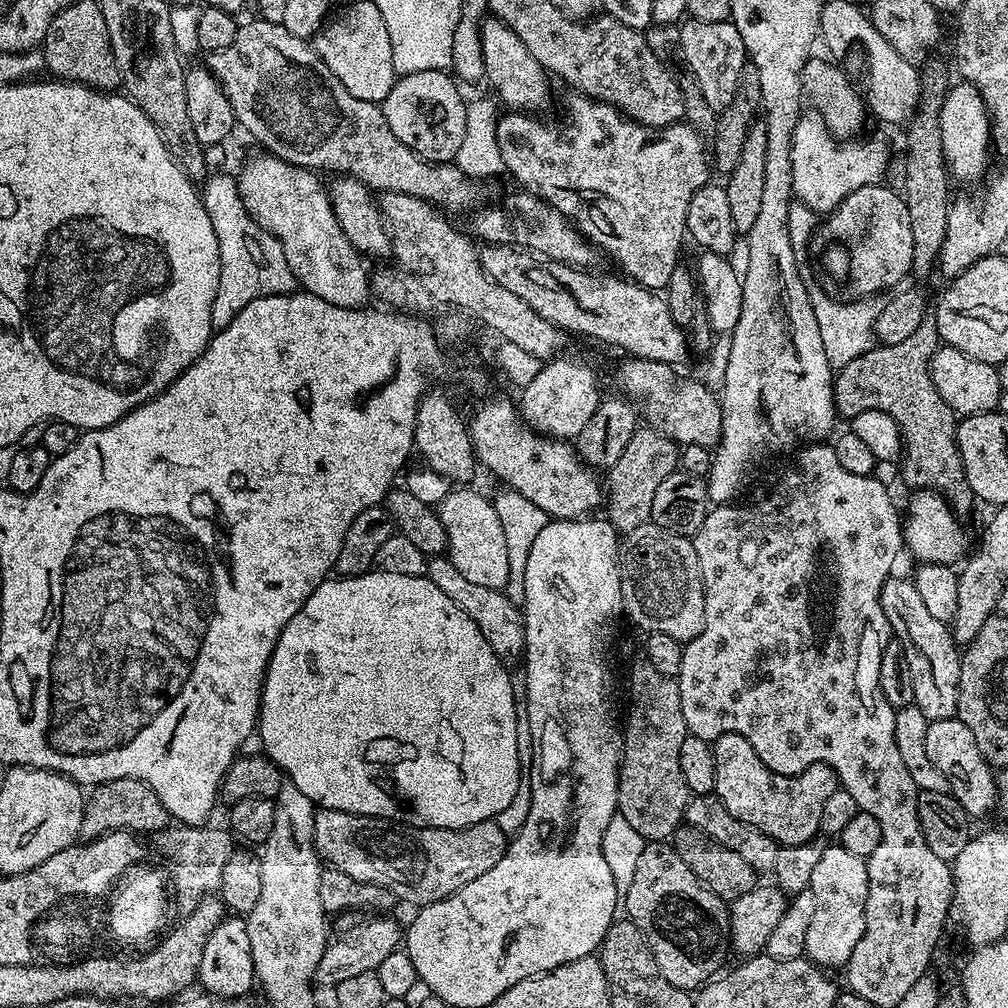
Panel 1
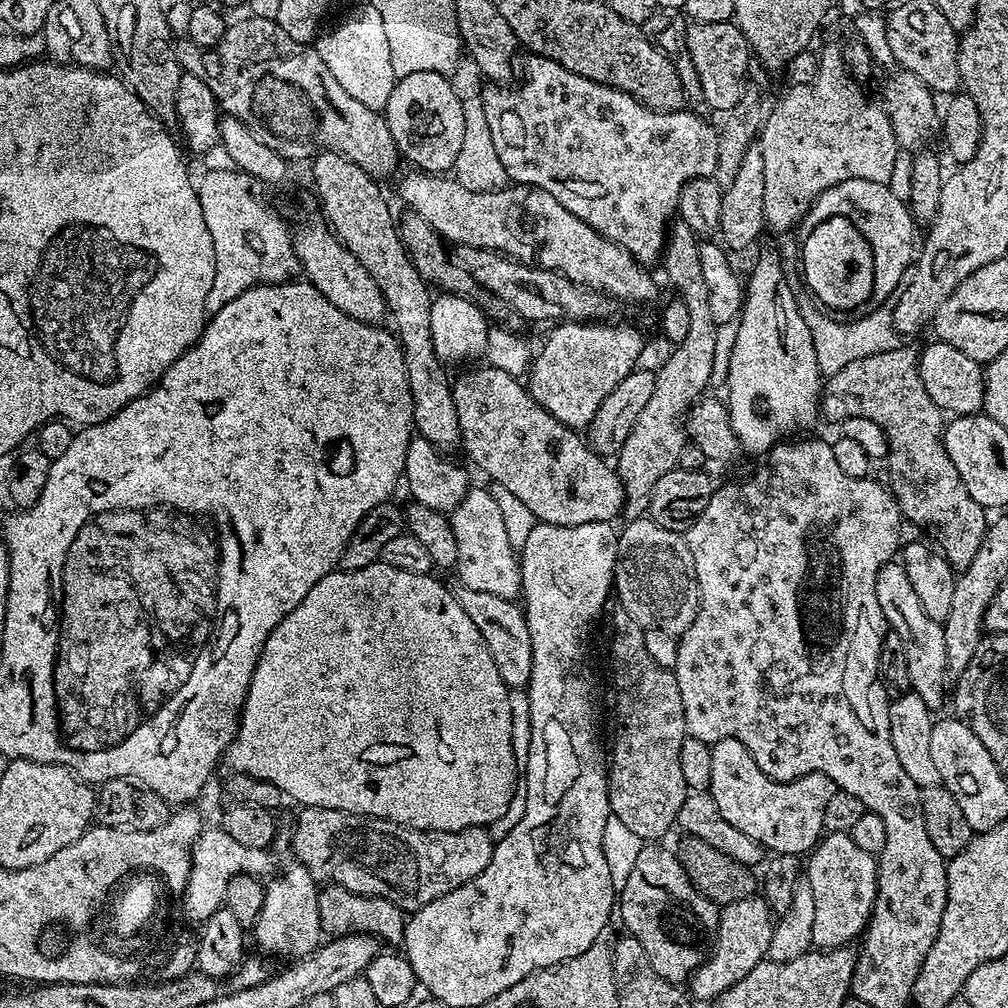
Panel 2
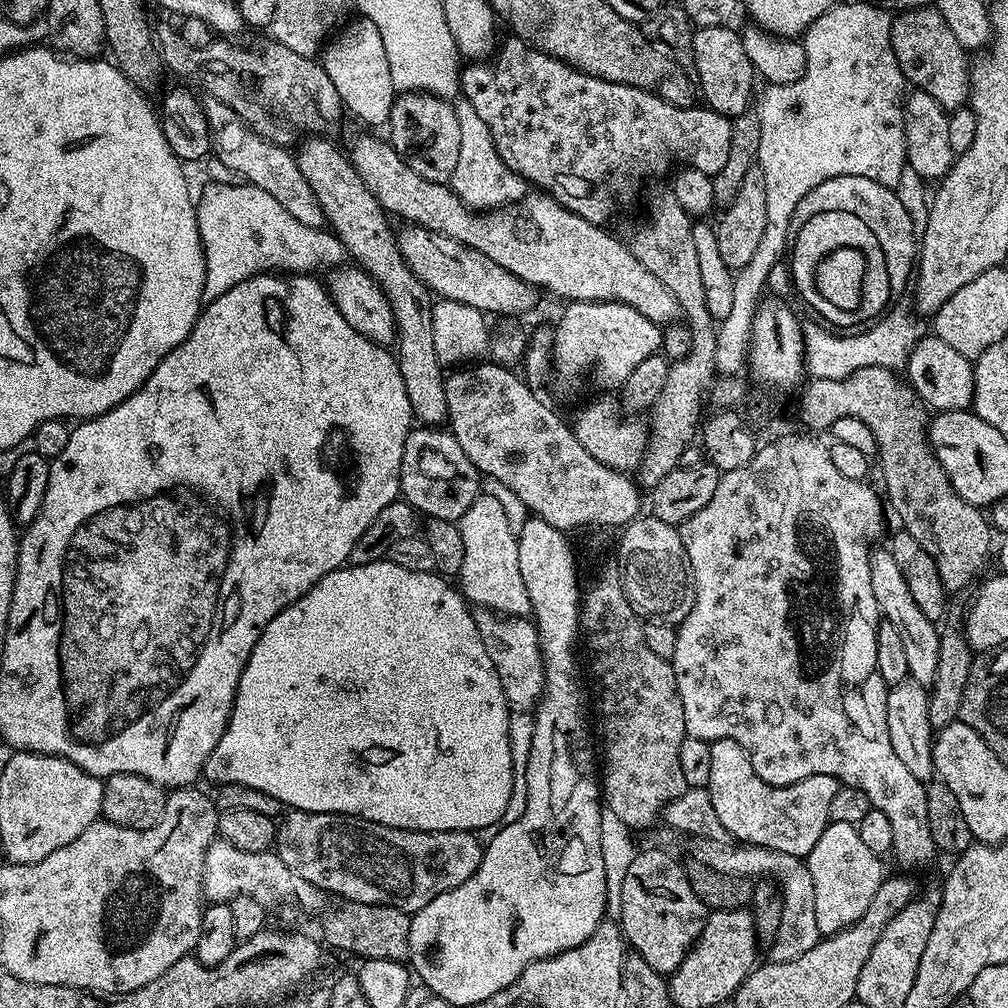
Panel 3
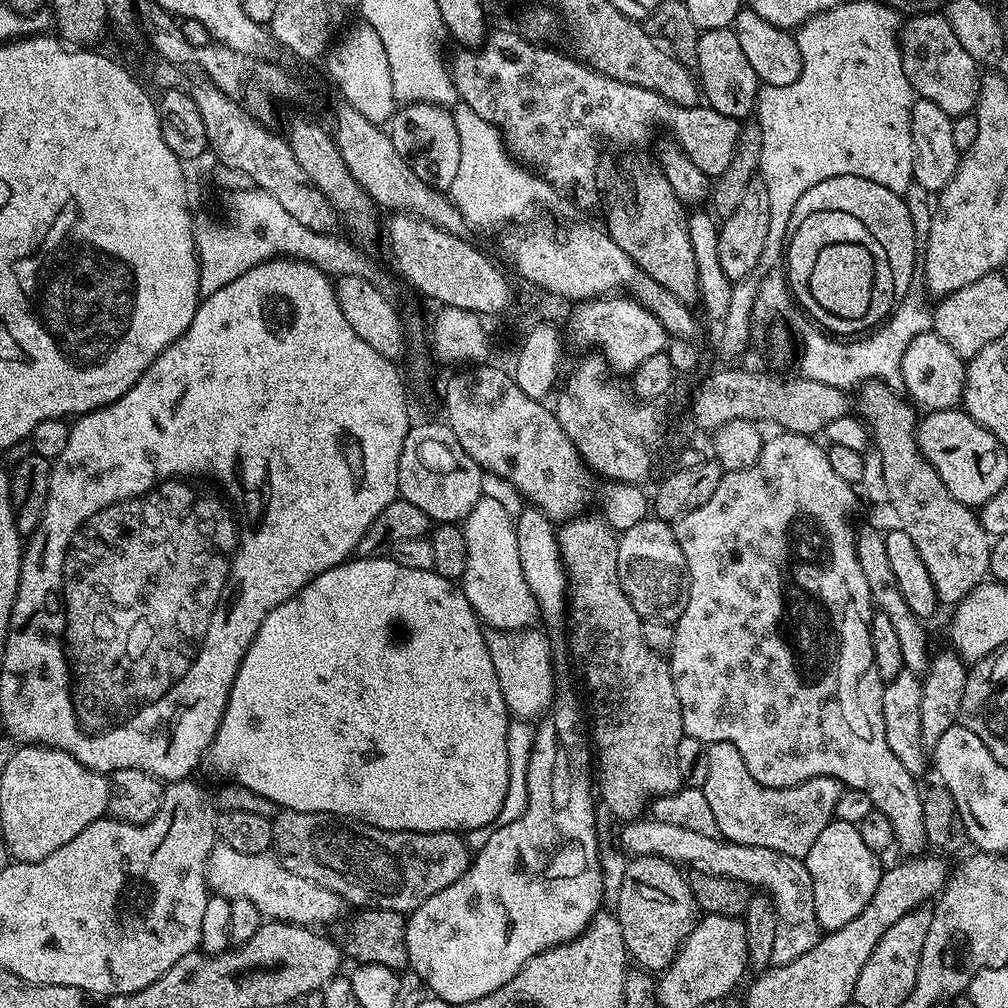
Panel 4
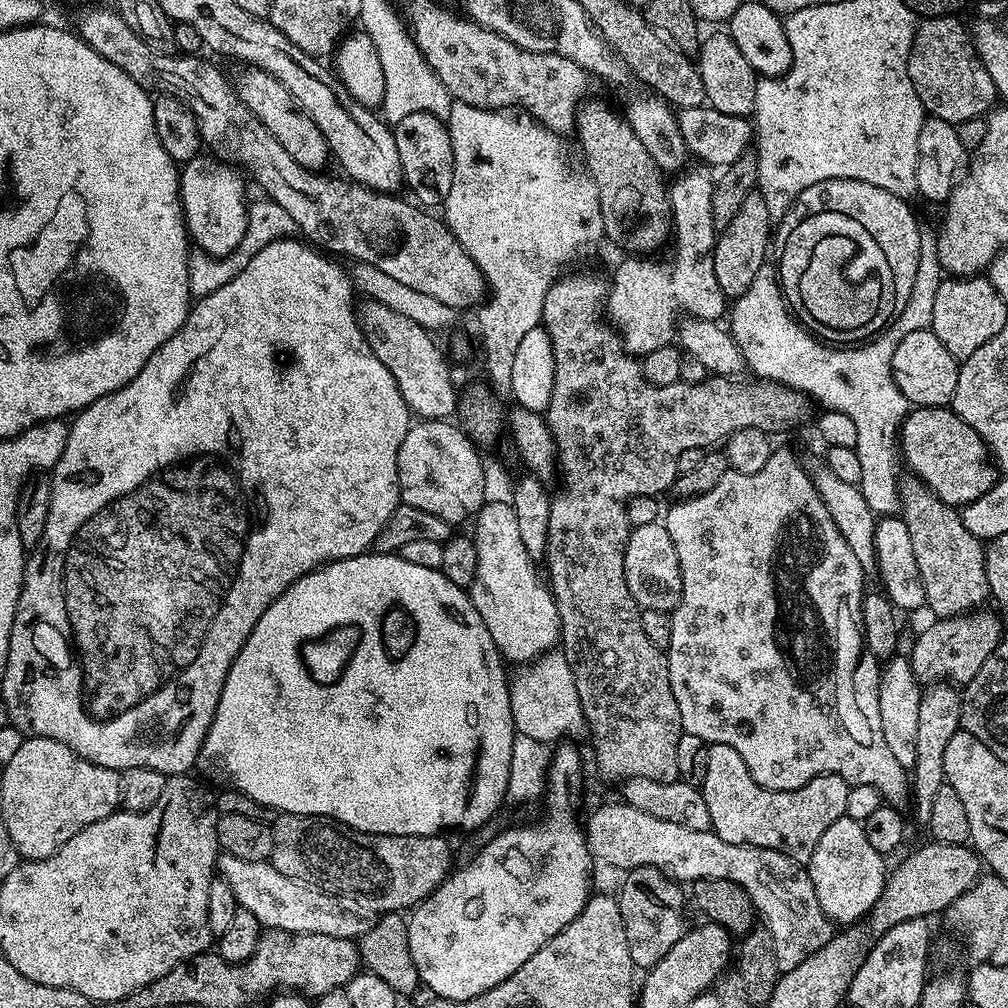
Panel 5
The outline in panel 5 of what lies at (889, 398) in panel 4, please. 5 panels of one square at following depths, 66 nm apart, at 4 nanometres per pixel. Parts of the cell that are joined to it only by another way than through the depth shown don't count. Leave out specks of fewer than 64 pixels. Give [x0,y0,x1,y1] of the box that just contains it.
[899,474,990,618]

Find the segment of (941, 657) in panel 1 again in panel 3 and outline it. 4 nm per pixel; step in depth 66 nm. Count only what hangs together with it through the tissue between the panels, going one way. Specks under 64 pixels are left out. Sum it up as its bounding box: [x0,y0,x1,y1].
[870,550,940,686]

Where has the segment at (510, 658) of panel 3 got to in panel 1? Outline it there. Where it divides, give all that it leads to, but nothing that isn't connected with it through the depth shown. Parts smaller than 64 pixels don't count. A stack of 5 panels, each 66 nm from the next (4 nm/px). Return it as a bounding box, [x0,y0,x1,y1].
[426,554,524,658]

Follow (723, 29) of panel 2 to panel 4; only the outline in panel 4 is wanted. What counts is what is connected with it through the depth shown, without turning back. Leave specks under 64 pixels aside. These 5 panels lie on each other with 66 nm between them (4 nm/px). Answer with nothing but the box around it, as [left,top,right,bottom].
[695,28,758,121]

